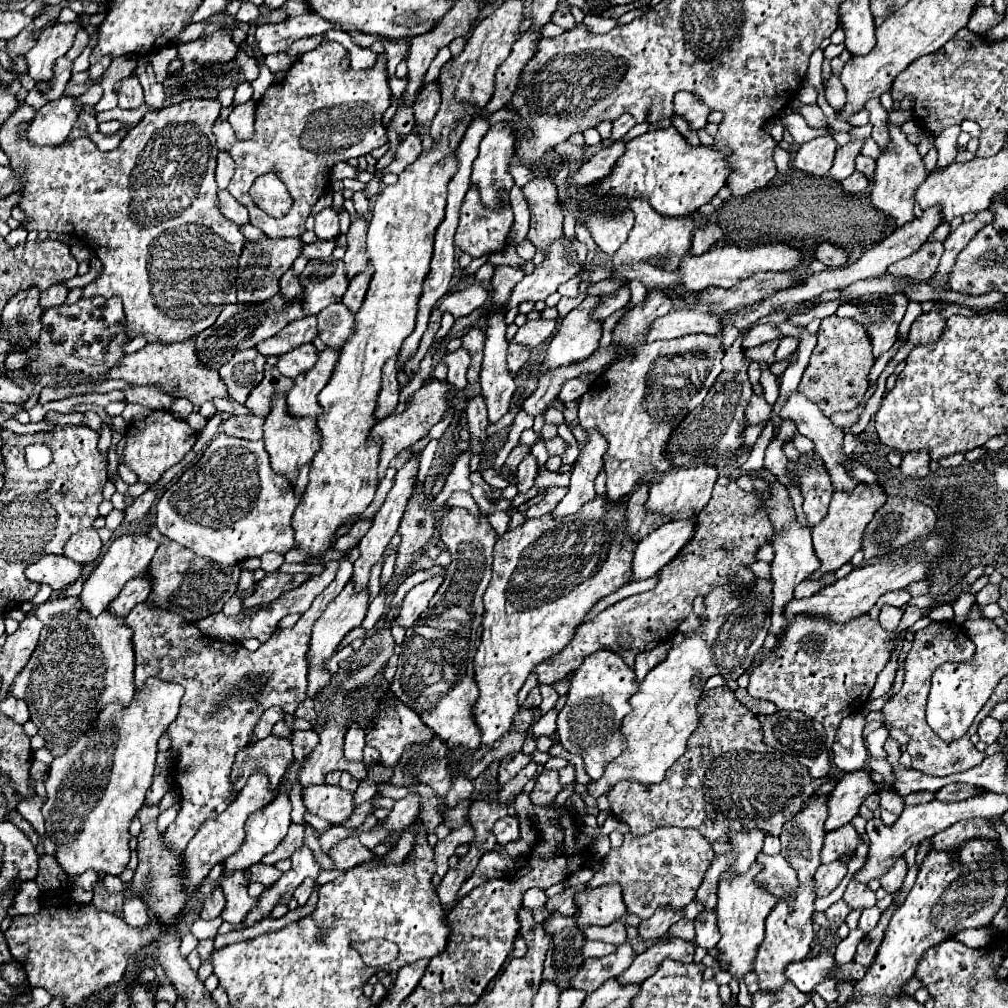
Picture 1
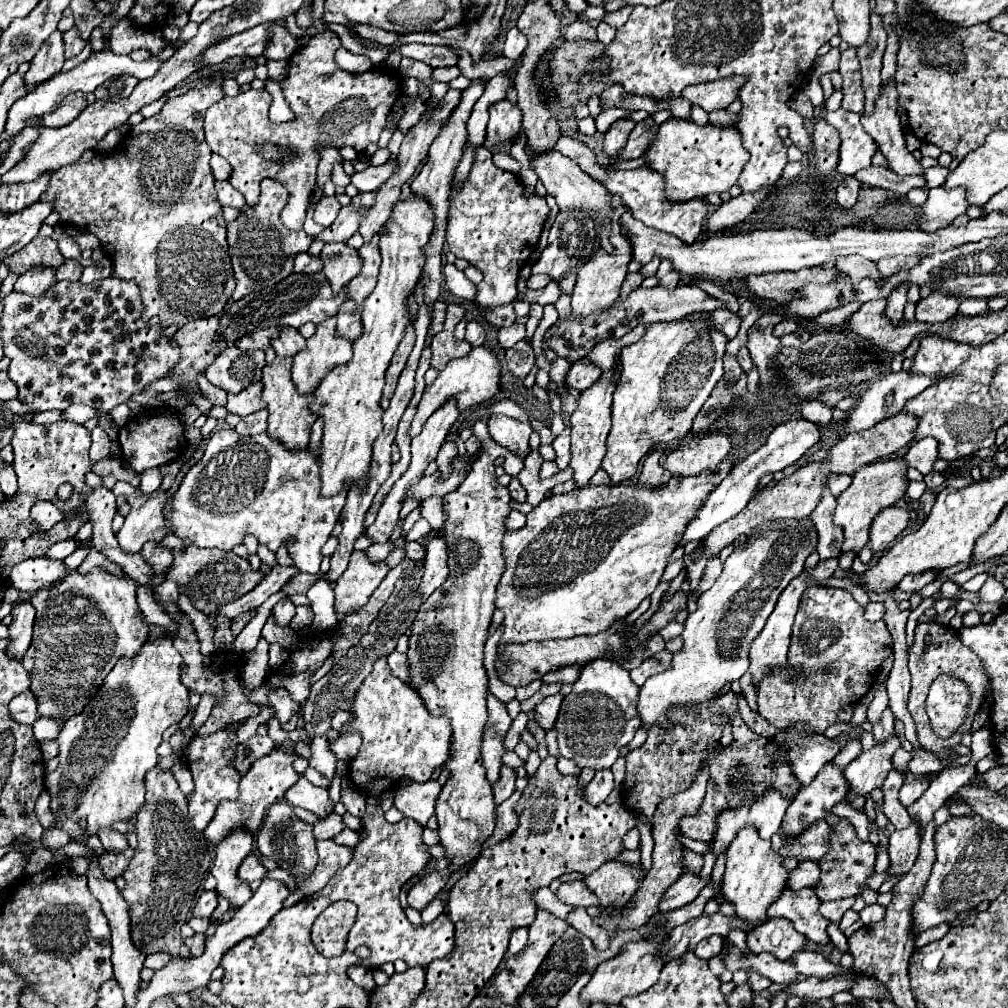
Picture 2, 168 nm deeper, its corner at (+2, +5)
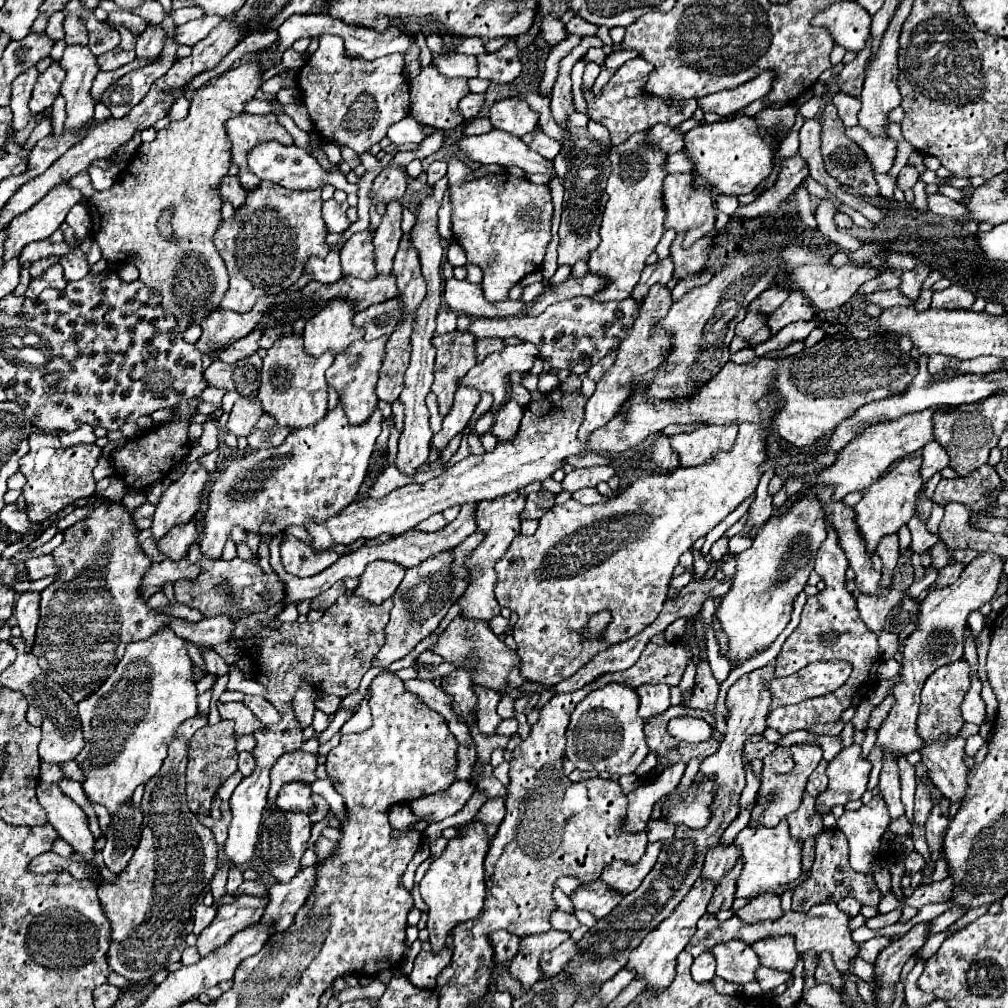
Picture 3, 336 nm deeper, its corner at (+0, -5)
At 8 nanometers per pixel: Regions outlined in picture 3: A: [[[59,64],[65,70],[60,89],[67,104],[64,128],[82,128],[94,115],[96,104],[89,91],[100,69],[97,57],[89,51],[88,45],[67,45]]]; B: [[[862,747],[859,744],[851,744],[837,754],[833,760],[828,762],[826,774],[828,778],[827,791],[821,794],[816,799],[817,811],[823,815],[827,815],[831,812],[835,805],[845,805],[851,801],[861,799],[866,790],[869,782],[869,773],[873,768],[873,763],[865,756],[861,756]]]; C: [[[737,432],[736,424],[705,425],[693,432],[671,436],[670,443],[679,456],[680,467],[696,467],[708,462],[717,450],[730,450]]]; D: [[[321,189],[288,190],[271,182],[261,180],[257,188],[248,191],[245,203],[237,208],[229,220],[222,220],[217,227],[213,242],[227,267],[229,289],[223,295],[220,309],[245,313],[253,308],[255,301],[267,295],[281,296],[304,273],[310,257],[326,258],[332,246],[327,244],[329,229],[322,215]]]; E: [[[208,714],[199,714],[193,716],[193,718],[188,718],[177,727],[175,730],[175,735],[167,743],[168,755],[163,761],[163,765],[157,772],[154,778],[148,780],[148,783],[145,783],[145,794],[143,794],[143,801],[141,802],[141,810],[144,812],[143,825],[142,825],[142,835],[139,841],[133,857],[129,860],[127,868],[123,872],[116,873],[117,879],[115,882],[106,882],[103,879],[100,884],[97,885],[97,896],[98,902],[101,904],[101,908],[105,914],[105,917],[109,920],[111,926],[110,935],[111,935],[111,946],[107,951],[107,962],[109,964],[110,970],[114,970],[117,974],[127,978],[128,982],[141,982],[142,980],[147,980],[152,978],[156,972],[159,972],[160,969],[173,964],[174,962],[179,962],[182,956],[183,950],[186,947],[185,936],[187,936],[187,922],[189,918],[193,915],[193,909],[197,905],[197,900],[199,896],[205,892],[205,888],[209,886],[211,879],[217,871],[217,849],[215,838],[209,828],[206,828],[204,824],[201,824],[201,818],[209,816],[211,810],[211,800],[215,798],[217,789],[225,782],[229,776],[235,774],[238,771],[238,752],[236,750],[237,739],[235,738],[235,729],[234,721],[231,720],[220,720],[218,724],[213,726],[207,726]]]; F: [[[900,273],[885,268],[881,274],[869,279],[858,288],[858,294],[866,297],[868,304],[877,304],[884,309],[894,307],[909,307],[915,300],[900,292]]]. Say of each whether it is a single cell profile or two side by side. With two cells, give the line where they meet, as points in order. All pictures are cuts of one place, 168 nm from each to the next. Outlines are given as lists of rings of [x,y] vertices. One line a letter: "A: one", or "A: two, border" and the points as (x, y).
A: one
B: one
C: one
D: one
E: two, border (206, 725), (188, 740), (187, 764), (184, 768), (186, 802), (189, 810), (200, 818)
F: two, border (898, 289), (894, 287), (892, 289), (878, 290), (871, 292), (866, 297)

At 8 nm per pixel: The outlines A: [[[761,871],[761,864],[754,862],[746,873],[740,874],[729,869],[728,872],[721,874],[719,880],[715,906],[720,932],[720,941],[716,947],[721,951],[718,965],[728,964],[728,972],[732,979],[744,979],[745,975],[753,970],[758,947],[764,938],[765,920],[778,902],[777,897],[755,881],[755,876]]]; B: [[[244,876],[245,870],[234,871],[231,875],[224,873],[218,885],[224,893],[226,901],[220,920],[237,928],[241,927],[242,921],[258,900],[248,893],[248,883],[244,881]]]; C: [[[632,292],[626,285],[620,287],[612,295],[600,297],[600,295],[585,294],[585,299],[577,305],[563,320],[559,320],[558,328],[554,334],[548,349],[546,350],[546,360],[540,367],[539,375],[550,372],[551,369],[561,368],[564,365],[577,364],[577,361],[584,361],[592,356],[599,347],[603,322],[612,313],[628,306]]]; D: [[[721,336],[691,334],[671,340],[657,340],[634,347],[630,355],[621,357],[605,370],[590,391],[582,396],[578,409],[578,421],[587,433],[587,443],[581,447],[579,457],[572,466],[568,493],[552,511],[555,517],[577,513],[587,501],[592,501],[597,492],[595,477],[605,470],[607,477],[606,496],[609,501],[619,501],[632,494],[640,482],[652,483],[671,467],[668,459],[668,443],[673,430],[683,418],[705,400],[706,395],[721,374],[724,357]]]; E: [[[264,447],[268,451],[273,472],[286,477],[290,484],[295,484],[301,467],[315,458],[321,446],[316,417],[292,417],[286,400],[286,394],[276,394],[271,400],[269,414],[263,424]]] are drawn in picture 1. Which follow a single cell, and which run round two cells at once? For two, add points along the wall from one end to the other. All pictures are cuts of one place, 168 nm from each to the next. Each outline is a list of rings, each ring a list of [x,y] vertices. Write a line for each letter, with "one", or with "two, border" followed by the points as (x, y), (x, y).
A: one
B: one
C: two, border (602, 297), (601, 302), (590, 314), (593, 319), (602, 322)
D: two, border (585, 430), (595, 427), (607, 441), (607, 447), (602, 456), (604, 468)
E: one

